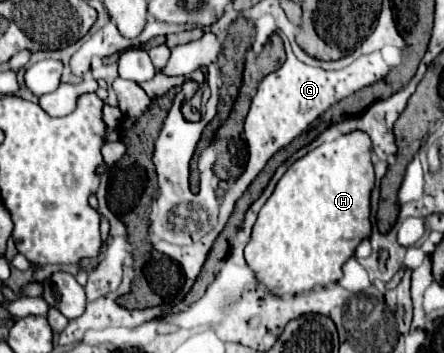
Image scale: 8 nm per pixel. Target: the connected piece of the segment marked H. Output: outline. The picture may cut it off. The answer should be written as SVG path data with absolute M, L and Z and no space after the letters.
M353 131L349 135L341 135L329 143L323 143L321 147L309 151L303 159L295 161L287 173L281 177L279 181L279 191L277 191L277 207L273 207L273 219L257 219L253 233L251 233L251 241L245 247L245 261L251 267L251 271L255 273L257 281L261 285L265 285L267 289L277 287L281 293L285 295L297 295L297 287L319 287L319 285L329 285L341 279L341 265L355 253L355 247L367 239L371 235L371 207L369 207L369 197L371 197L371 189L375 183L375 173L373 173L373 163L371 163L371 147L369 147L369 137L363 131Z

